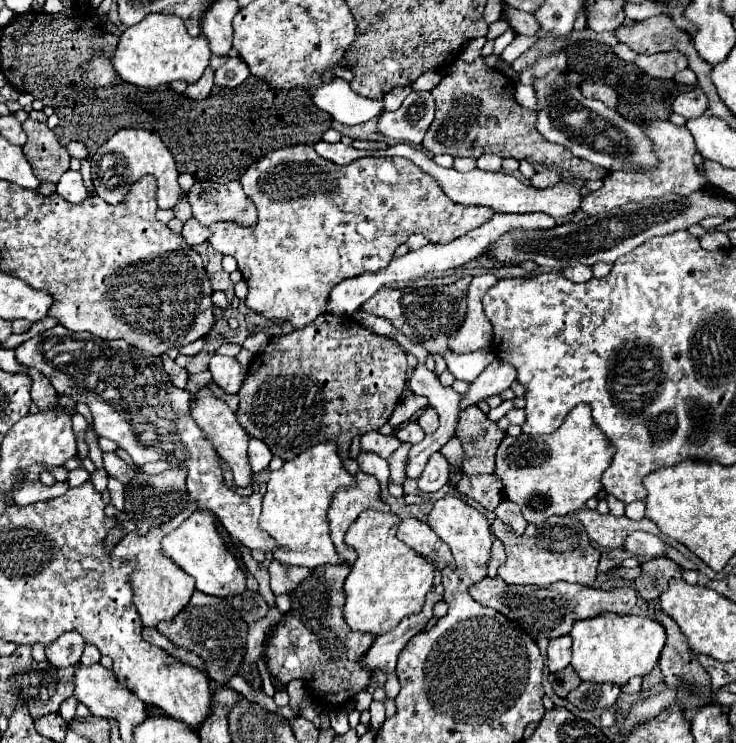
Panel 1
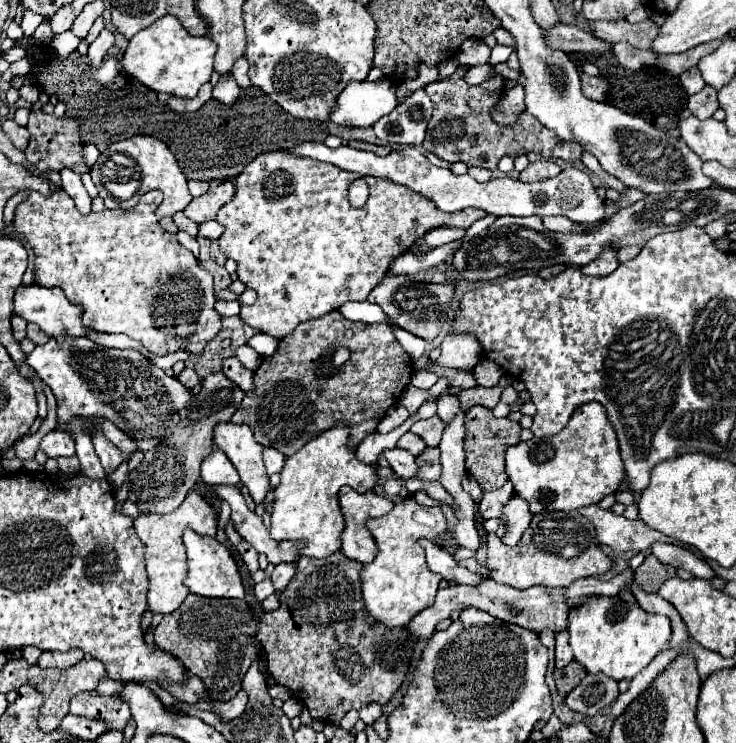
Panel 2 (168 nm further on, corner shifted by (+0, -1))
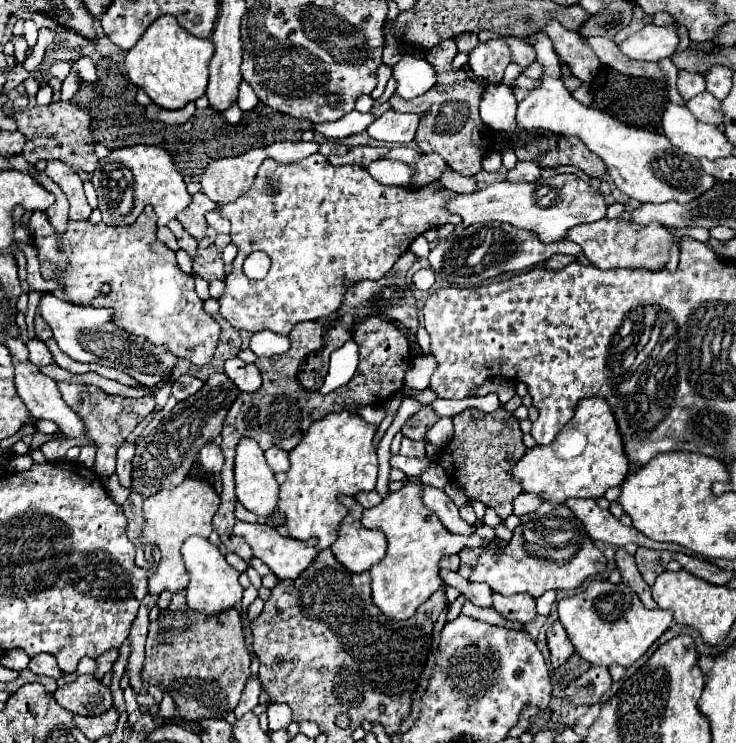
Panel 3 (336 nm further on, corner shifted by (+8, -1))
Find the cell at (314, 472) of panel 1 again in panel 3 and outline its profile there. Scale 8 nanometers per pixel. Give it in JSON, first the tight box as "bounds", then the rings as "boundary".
{"bounds":[278,412,378,550],"boundary":[[[334,412],[314,422],[302,442],[290,452],[290,468],[286,482],[280,486],[278,510],[286,516],[288,536],[296,540],[316,538],[316,550],[332,546],[338,538],[346,508],[338,502],[338,494],[356,496],[360,490],[374,490],[378,478],[378,460],[372,438],[376,428],[366,424],[362,416]]]}

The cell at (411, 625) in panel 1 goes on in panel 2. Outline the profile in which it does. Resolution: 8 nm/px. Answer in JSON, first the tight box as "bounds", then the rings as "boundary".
{"bounds":[408,578,570,638],"boundary":[[[486,578],[480,586],[454,586],[454,588],[438,590],[434,604],[428,606],[426,610],[422,610],[418,616],[414,616],[408,624],[408,630],[416,638],[430,638],[440,620],[446,620],[446,618],[450,618],[450,614],[454,610],[464,610],[464,608],[476,608],[476,610],[488,612],[498,620],[518,624],[536,634],[540,634],[544,630],[558,632],[558,630],[568,628],[568,612],[570,612],[570,608],[566,606],[562,588],[552,590],[546,586],[532,586],[528,590],[514,590],[512,586],[504,586],[504,584],[494,582],[492,578]]]}

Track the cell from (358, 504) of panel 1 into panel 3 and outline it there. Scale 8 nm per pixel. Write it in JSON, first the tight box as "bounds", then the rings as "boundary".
{"bounds":[332,496,386,572],"boundary":[[[338,496],[338,502],[348,508],[348,516],[340,528],[338,540],[332,544],[332,552],[350,572],[366,572],[384,558],[386,538],[380,530],[360,526],[364,508],[352,496]]]}

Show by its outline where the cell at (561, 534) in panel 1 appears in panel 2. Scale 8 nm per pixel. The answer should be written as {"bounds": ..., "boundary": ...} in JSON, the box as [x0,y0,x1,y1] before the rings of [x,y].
{"bounds":[484,512,612,590],"boundary":[[[580,512],[536,514],[516,546],[510,548],[496,534],[488,534],[486,550],[488,554],[484,566],[490,568],[488,576],[518,590],[526,590],[536,584],[566,588],[578,578],[598,576],[612,568],[612,560],[596,544],[596,530],[592,522],[588,522],[588,518]]]}

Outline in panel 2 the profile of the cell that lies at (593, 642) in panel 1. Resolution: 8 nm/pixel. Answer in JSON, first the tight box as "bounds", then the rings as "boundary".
{"bounds":[568,596,670,680],"boundary":[[[596,596],[578,604],[568,614],[568,632],[574,658],[590,672],[604,672],[614,680],[634,678],[670,642],[670,620],[644,612],[638,604],[628,604],[620,596]]]}

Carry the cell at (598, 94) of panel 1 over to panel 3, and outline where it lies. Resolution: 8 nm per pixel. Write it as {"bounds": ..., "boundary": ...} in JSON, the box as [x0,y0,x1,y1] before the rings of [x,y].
{"bounds":[562,64,582,92],"boundary":[[[562,64],[562,80],[564,80],[564,86],[566,86],[570,92],[574,92],[574,90],[578,90],[578,88],[582,86],[582,80],[576,80],[576,76],[570,74],[568,66],[564,66],[564,64]]]}

